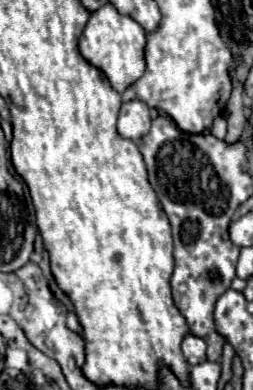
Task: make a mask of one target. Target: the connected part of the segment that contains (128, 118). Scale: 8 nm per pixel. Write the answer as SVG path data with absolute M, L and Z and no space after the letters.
M140 99L122 103L118 117L118 133L126 139L138 141L150 131L150 111L148 105Z

